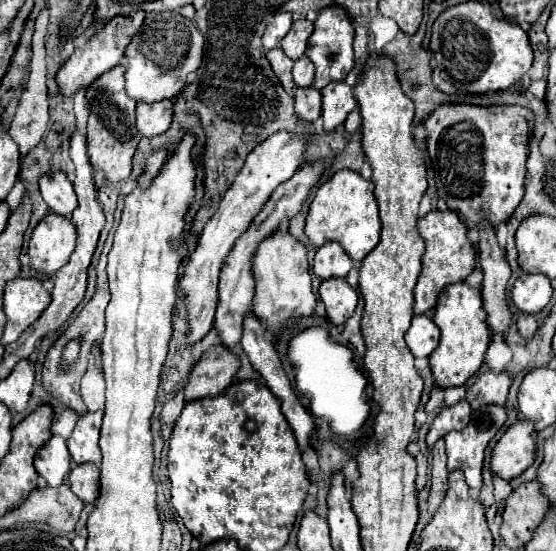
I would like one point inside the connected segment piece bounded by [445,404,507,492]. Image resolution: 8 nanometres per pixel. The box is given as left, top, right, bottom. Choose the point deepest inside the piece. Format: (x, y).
(465, 448)

